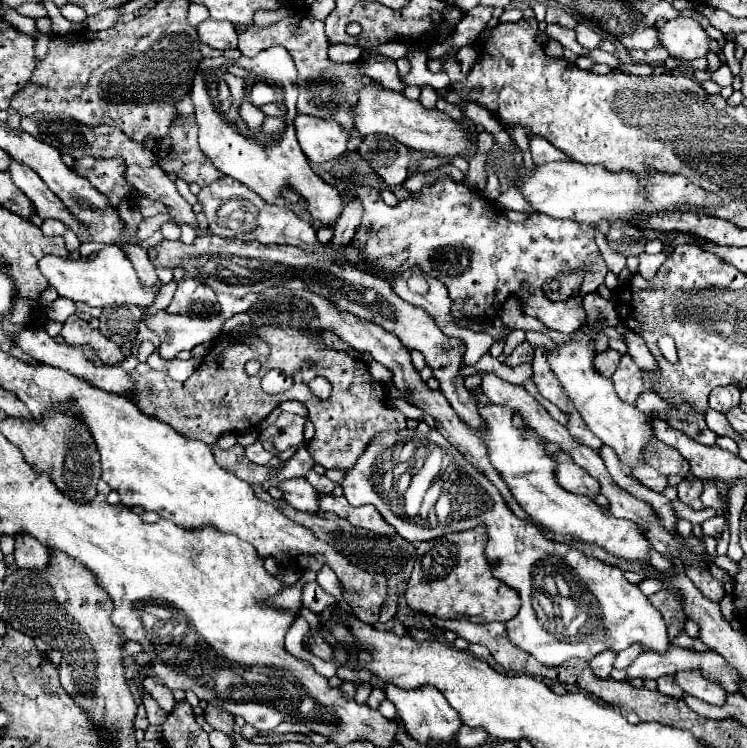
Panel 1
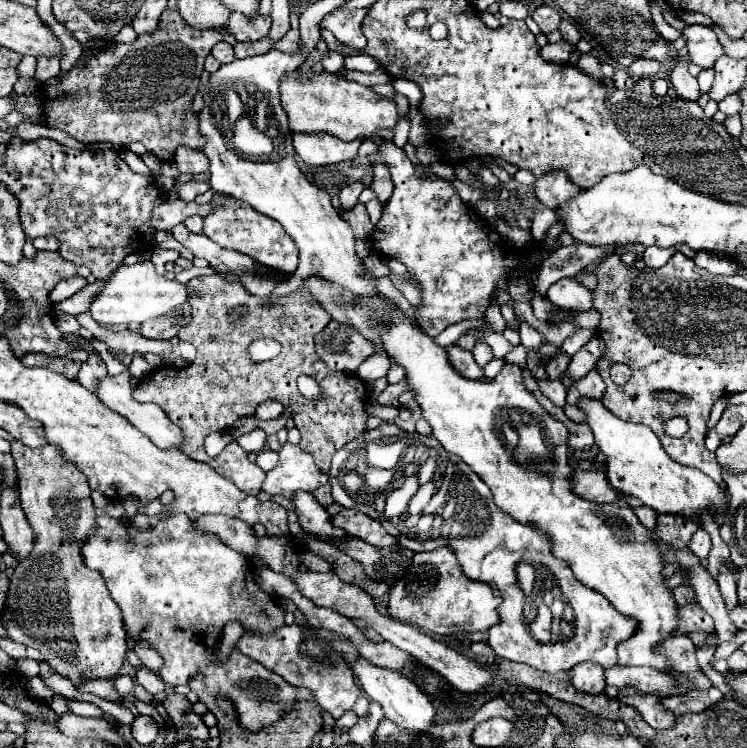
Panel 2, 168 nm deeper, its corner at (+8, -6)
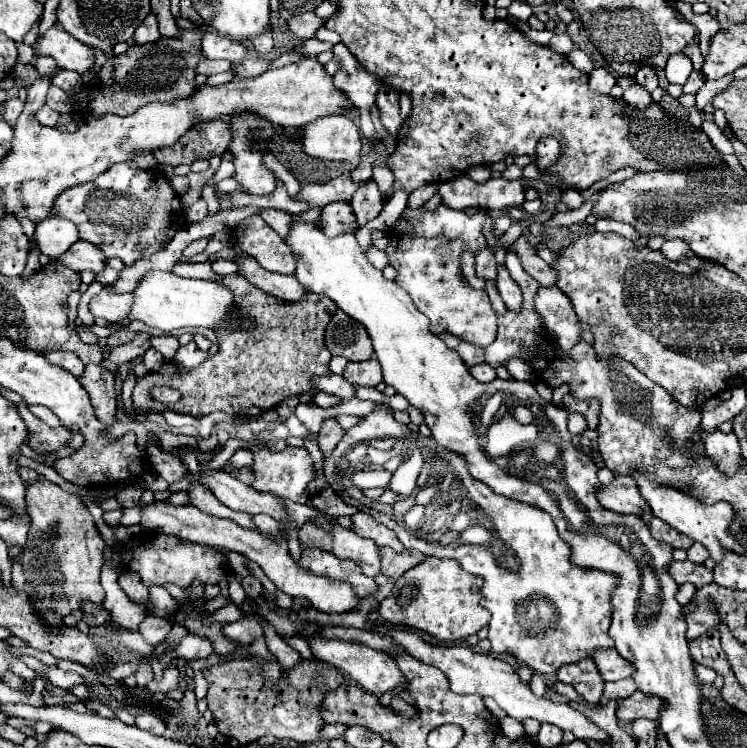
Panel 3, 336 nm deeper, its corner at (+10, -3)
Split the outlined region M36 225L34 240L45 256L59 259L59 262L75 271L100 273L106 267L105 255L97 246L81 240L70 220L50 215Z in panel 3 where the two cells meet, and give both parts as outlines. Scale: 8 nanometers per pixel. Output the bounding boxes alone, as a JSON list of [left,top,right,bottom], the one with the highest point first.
[[34,215,80,259],[58,239,106,273]]

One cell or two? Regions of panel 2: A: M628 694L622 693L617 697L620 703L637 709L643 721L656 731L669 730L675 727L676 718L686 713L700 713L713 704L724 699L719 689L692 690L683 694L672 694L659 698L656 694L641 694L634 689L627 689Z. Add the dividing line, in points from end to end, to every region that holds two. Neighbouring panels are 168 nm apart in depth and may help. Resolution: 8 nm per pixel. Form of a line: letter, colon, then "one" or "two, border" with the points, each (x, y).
A: two, border (660, 698), (659, 703), (675, 718)

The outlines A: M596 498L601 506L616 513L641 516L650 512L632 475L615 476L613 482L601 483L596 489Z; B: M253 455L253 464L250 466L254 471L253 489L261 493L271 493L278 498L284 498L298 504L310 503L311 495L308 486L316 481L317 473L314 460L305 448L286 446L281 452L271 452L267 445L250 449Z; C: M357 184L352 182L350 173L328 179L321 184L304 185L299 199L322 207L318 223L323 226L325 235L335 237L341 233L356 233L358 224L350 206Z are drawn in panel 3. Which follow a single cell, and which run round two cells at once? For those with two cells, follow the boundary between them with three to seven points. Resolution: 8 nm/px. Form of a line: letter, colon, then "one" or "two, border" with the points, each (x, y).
A: one
B: one
C: two, border (349, 203), (347, 201), (335, 200), (326, 203), (322, 207)

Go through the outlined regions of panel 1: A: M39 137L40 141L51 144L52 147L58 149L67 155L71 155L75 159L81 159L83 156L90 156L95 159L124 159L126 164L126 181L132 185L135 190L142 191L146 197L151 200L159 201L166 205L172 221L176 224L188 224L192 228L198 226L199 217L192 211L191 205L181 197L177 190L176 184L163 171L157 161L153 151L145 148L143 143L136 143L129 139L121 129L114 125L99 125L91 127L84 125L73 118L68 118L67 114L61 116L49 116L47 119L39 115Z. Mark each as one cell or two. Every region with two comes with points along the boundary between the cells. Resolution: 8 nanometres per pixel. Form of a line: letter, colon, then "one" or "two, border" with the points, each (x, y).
A: one

